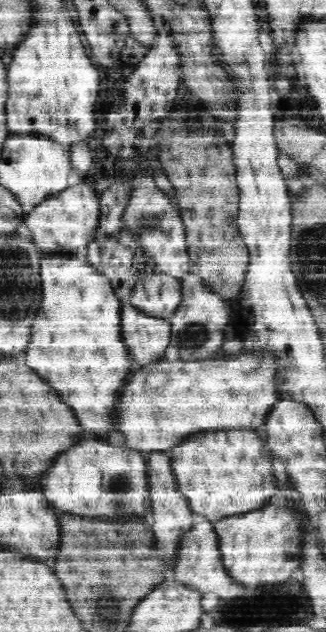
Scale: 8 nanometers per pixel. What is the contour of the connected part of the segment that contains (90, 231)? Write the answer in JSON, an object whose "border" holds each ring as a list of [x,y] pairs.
{"border":[[[84,183],[70,186],[63,192],[52,195],[36,205],[36,210],[26,218],[26,226],[34,232],[34,240],[44,254],[60,255],[62,258],[78,258],[80,262],[88,262],[87,246],[94,240],[102,218],[101,193],[96,184]]]}

